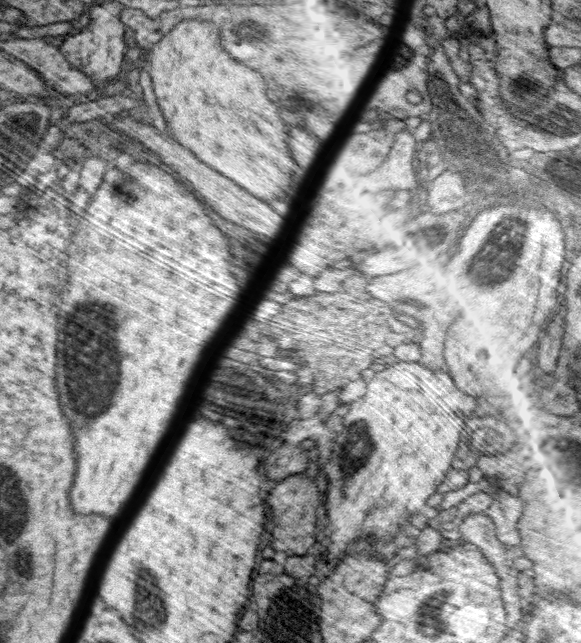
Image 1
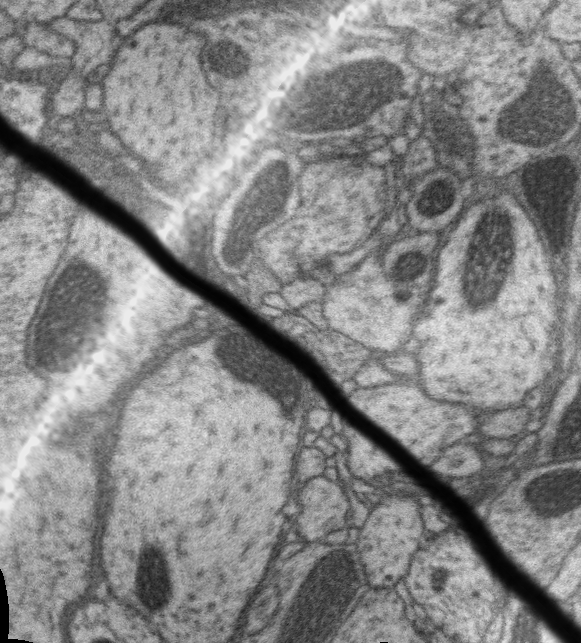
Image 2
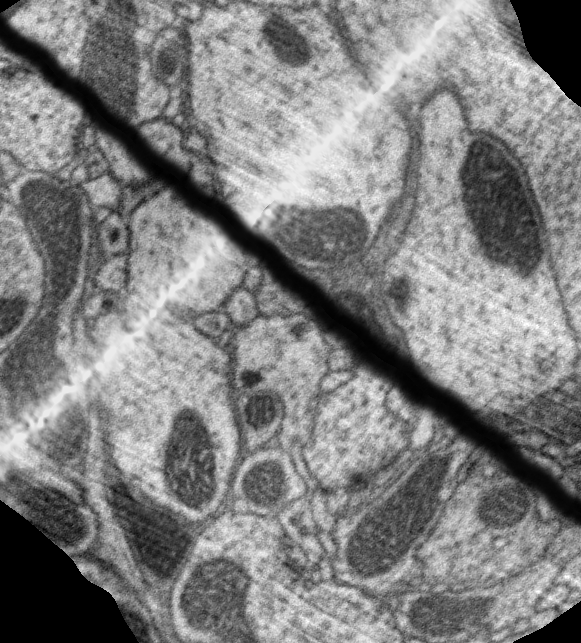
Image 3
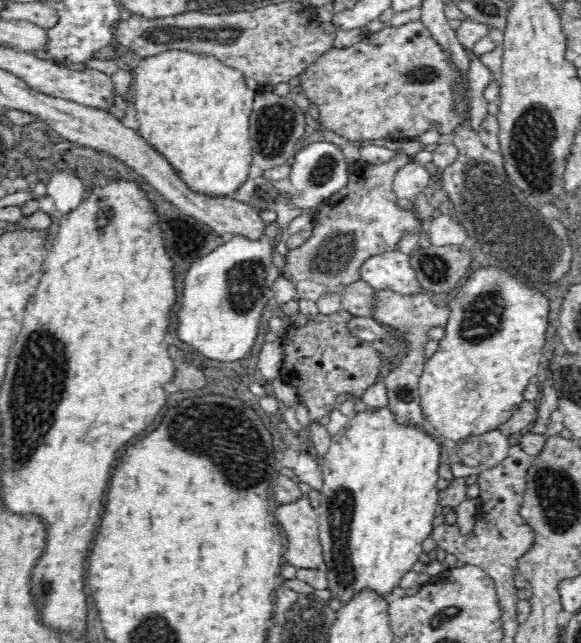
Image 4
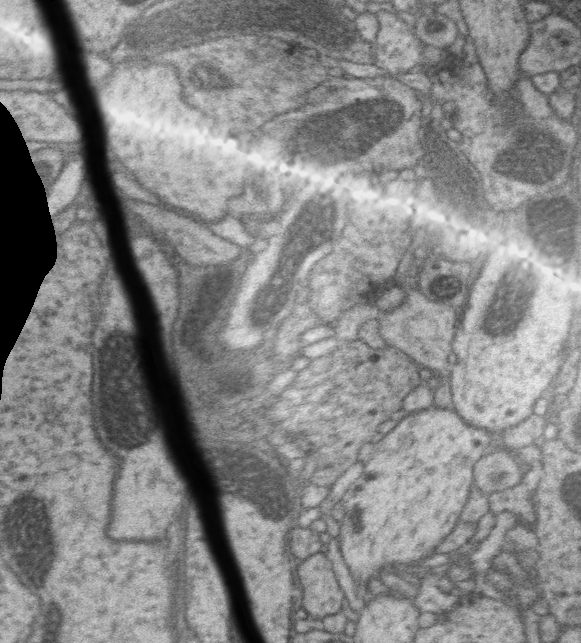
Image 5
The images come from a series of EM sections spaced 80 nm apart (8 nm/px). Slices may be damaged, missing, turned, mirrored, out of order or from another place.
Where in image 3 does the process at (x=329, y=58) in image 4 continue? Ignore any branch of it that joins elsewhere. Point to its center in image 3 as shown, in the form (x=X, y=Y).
(x=375, y=547)

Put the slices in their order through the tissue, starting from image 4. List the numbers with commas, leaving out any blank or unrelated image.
4, 1, 5, 2, 3

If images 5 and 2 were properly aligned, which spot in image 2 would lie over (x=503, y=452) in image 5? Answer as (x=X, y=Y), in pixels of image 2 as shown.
(x=480, y=443)

